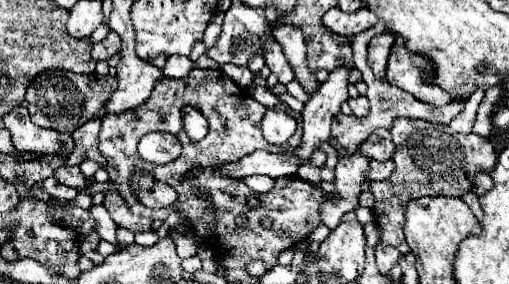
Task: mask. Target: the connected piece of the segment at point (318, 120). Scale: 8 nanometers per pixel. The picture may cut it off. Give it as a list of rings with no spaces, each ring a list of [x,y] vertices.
[[[339,65],[335,67],[327,81],[323,85],[319,85],[317,93],[305,103],[305,109],[303,109],[303,143],[293,149],[293,155],[301,161],[299,163],[299,169],[297,169],[297,175],[303,179],[303,181],[309,181],[313,185],[321,183],[321,177],[319,177],[319,167],[311,163],[311,155],[313,151],[317,151],[321,147],[321,141],[327,141],[331,137],[331,121],[333,121],[333,115],[341,111],[341,103],[349,99],[349,67],[347,65]]]

